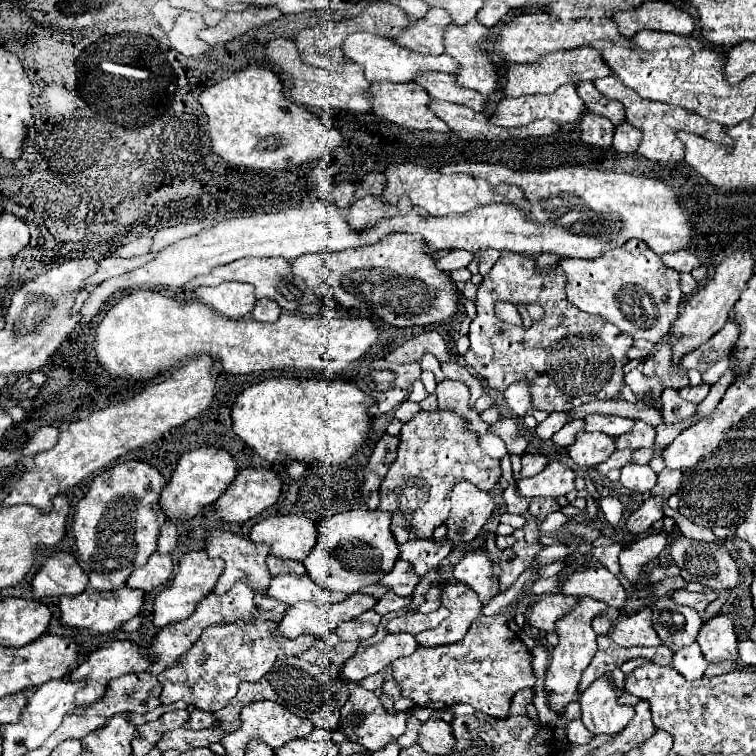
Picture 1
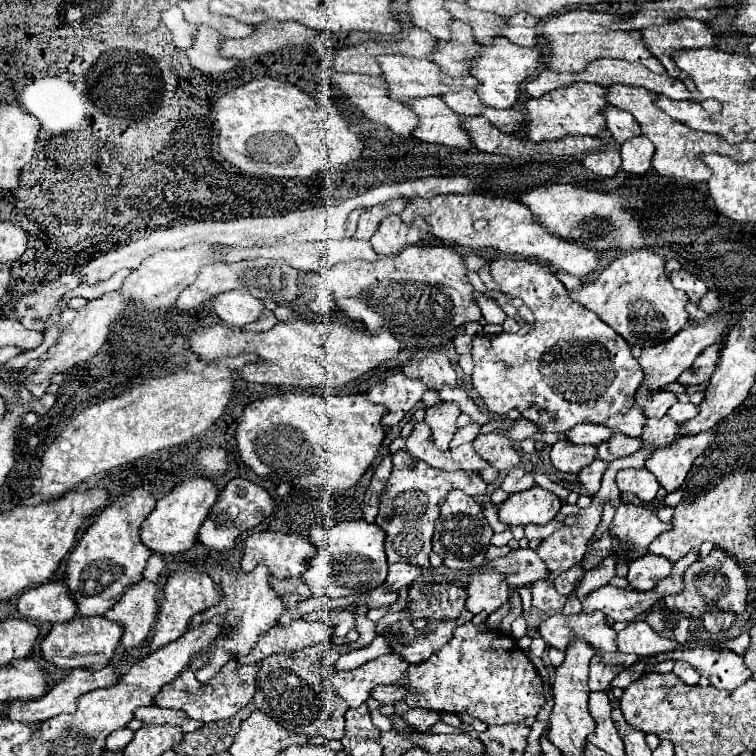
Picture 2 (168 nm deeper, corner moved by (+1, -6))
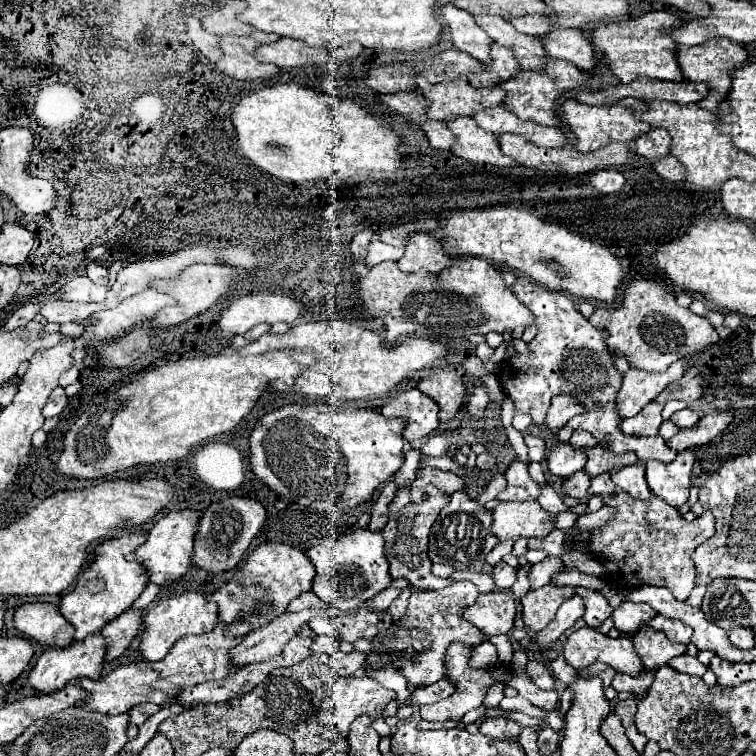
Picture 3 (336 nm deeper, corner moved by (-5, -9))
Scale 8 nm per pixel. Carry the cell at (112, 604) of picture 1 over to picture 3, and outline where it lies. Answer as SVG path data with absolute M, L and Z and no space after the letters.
M100 633L92 635L92 637L86 637L84 641L78 641L76 645L72 643L70 647L66 649L48 649L44 651L34 669L28 673L28 683L42 695L48 695L48 693L54 693L54 691L60 691L64 687L64 683L76 679L76 677L88 677L88 679L96 679L100 677L100 671L102 671L102 663L104 663L104 637Z

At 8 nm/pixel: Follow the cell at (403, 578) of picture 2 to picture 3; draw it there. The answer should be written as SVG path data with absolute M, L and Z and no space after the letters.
M396 579L396 581L392 581L392 585L390 585L388 589L380 591L376 597L372 597L372 599L368 601L368 605L372 605L372 607L378 609L378 611L386 611L386 607L388 607L388 605L400 595L400 591L406 589L406 587L408 587L408 581Z

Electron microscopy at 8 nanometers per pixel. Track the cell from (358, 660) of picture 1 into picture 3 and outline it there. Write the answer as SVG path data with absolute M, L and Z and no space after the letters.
M352 675L352 677L344 677L344 679L338 679L326 693L322 705L320 705L320 711L318 711L318 721L322 725L328 725L328 727L336 727L338 735L340 737L348 737L348 727L350 723L360 717L360 715L368 715L370 719L376 719L378 715L382 715L384 707L396 699L396 693L394 691L388 691L384 687L380 687L378 681L374 681L372 677L360 677L360 675Z

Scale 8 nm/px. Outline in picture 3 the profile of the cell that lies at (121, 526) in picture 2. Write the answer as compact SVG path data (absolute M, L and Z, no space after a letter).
M124 529L118 537L104 541L94 549L94 563L78 577L74 591L64 595L58 605L58 611L64 615L64 619L74 625L74 641L84 641L88 635L100 633L108 621L124 613L140 597L148 585L148 575L144 575L146 571L134 559L134 551L144 541L146 535Z

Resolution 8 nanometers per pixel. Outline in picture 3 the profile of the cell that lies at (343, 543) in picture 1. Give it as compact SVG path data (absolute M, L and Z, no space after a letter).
M362 529L342 539L322 539L306 555L316 569L312 593L340 611L356 609L360 603L372 599L392 583L388 561L384 557L384 537L378 531Z

